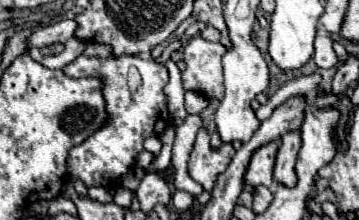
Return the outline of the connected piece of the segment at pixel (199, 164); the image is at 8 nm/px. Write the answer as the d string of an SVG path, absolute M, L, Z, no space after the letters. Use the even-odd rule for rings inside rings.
M201 128L197 132L197 140L189 158L189 176L209 192L213 190L217 176L227 168L227 162L231 162L233 154L235 148L231 144L221 144L219 150L213 150L209 146L207 130Z

